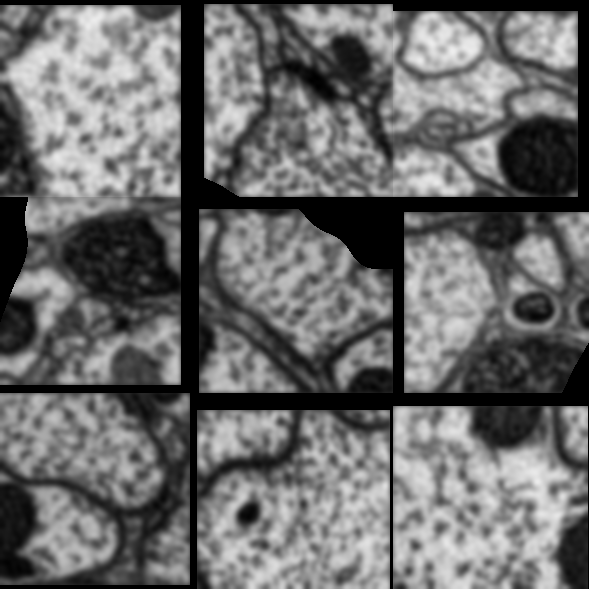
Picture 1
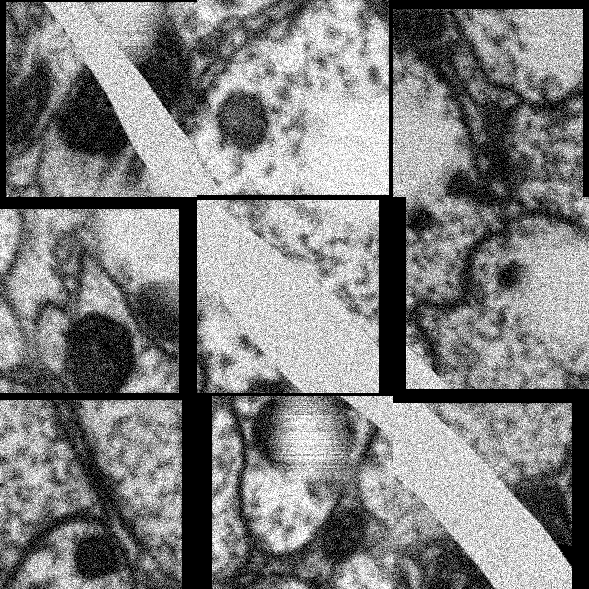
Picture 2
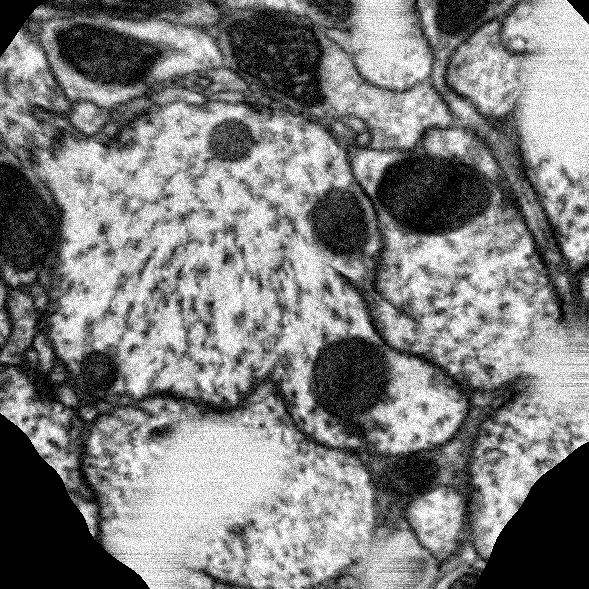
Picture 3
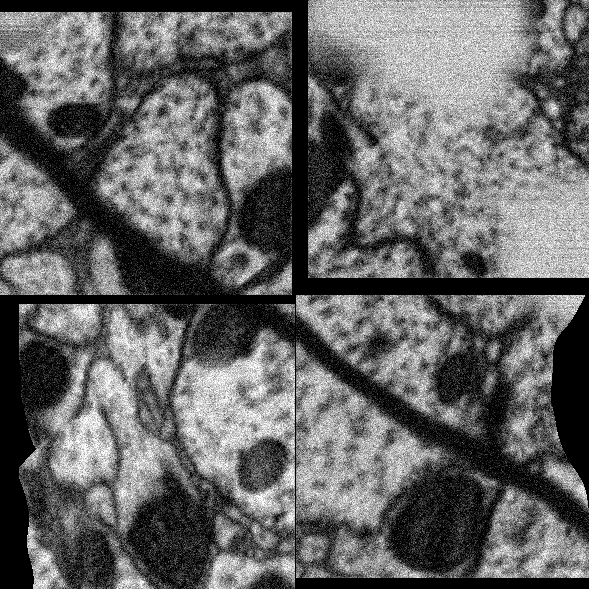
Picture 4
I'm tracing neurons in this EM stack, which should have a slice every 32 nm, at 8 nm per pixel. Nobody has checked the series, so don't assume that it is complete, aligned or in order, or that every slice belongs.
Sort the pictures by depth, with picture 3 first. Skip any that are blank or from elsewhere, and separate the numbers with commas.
3, 1, 4, 2

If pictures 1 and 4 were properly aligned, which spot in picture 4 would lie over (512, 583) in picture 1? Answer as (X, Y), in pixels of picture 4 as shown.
(342, 256)

